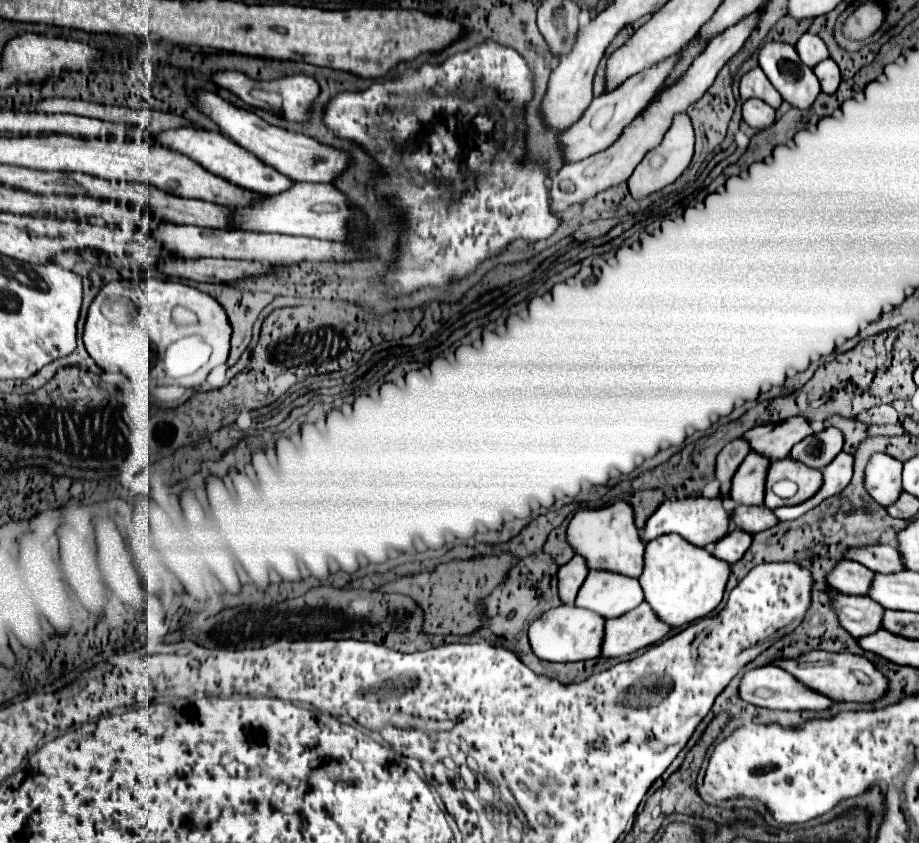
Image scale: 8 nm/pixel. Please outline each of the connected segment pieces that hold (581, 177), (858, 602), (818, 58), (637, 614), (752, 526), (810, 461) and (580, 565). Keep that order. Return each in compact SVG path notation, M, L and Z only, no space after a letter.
M759 6L755 12L747 14L743 20L739 20L737 24L733 24L731 28L723 30L719 36L715 36L707 50L695 58L695 62L691 64L687 76L683 76L673 88L669 88L665 94L661 94L661 98L651 104L643 114L639 114L625 130L623 134L619 136L619 140L615 144L611 144L607 150L595 154L595 156L589 156L581 162L575 162L575 164L567 164L563 166L559 172L555 172L551 176L551 200L553 202L567 202L567 204L583 204L587 202L589 198L605 192L607 188L613 188L615 184L623 184L629 180L629 176L633 174L635 166L641 162L641 158L651 150L655 148L663 134L667 132L667 128L671 126L671 120L677 112L685 112L689 104L697 102L705 90L713 84L715 76L719 74L719 70L743 48L745 40L751 36L751 32L757 28L759 24L759 18L763 14L763 6Z
M837 594L833 596L833 606L841 626L853 638L869 636L871 632L877 632L883 626L881 622L883 622L885 608L881 604L875 604L875 600L867 596Z
M809 32L799 38L799 42L795 44L795 50L797 50L799 58L803 60L803 64L807 64L809 68L815 68L815 64L829 58L825 42L819 36L813 36Z
M641 602L631 612L607 620L601 656L613 658L633 654L641 648L657 644L669 632L671 626L663 624L663 620L659 620L655 612L651 612L651 606L647 602Z
M737 506L731 514L733 518L733 524L735 528L741 528L745 532L761 532L761 530L767 530L767 528L773 528L775 524L779 524L777 516L773 514L773 510L767 510L765 506Z
M825 428L819 434L807 436L793 446L789 458L799 460L809 468L825 468L843 448L843 434L837 428Z
M575 554L565 566L559 568L559 596L563 604L571 604L577 598L577 592L587 578L589 568L587 562L583 562L583 556Z

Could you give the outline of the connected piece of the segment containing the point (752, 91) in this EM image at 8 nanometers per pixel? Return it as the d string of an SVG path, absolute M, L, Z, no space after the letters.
M753 68L751 72L747 72L743 78L741 78L741 98L747 100L747 98L759 98L763 102L767 102L771 108L779 108L783 98L781 94L773 88L773 84L767 80L767 76L763 74L761 68Z

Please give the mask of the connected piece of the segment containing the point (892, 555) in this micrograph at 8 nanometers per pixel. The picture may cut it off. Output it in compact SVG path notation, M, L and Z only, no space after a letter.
M865 546L865 548L855 548L847 552L849 560L857 560L863 566L871 568L873 572L901 572L903 560L899 556L899 550L893 546Z

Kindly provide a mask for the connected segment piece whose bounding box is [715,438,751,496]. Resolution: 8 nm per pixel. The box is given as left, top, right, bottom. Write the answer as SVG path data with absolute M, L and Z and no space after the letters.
M737 438L733 442L729 442L717 456L717 480L721 482L721 496L729 494L731 488L731 478L737 472L739 464L745 460L745 456L751 452L751 446L747 444L747 440Z

